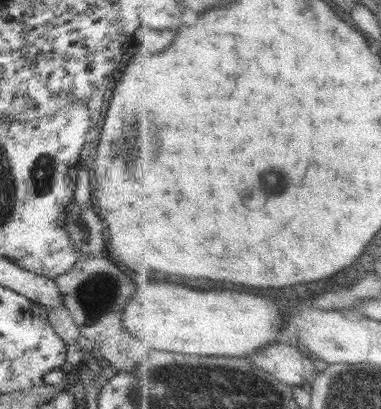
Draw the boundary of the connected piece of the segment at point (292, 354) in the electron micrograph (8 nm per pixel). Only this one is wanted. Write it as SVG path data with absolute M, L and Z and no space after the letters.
M290 343L270 344L249 358L261 368L269 371L281 382L287 382L293 387L308 387L317 380L317 364L312 355L303 354L301 347Z

